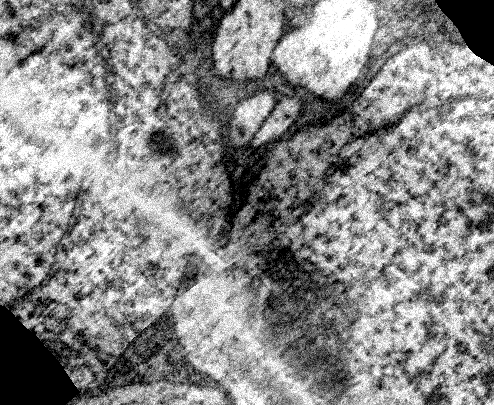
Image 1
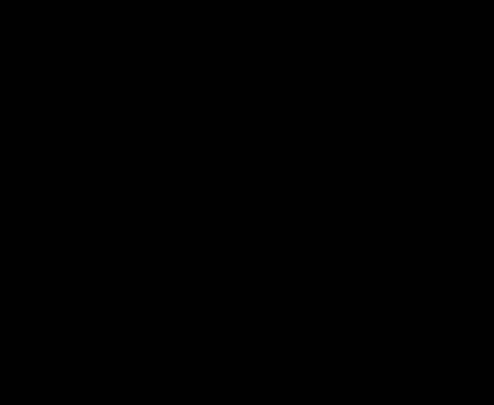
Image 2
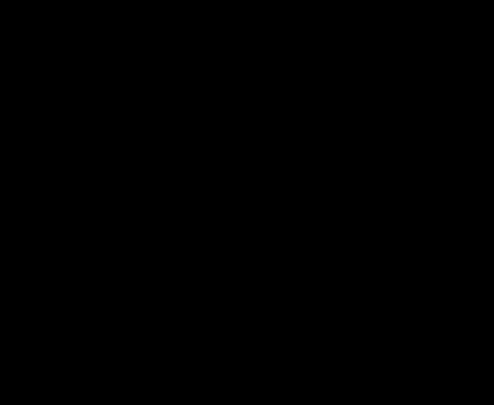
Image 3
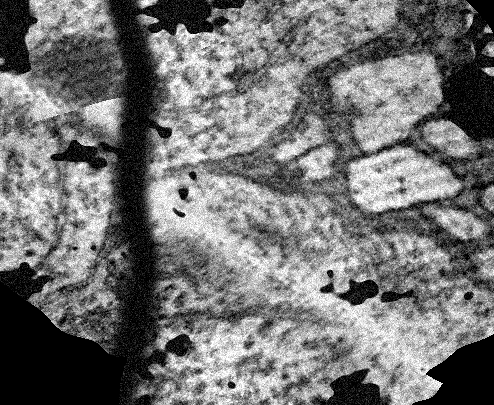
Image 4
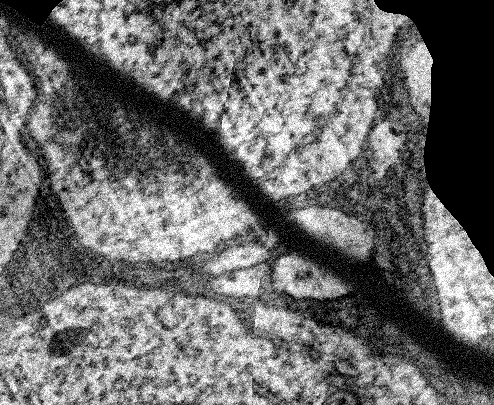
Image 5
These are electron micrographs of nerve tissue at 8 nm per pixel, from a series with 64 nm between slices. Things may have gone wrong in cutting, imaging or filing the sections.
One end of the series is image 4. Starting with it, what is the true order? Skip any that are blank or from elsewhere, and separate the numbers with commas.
4, 1, 5

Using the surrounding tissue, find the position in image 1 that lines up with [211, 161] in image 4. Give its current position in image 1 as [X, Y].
[251, 187]

